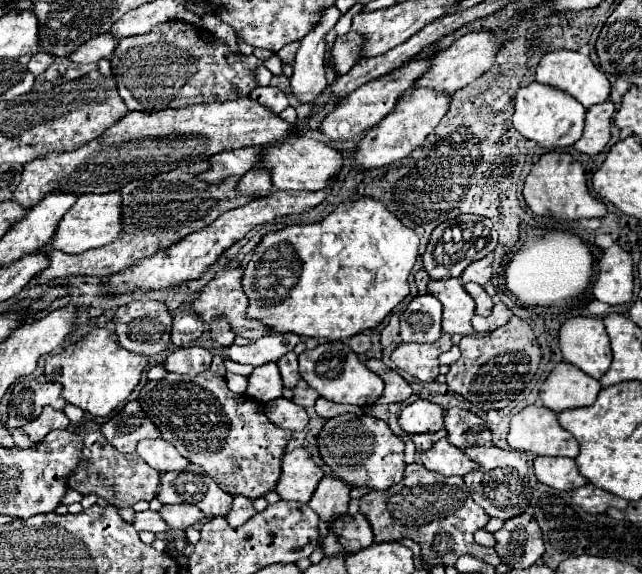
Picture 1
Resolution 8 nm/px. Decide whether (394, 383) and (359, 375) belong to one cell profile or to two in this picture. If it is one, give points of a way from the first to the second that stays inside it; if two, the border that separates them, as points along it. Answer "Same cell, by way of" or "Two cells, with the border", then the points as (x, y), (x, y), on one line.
Two cells, with the border (364, 361), (364, 364), (373, 373), (380, 375), (381, 379), (385, 382), (383, 394), (379, 397), (376, 404)

